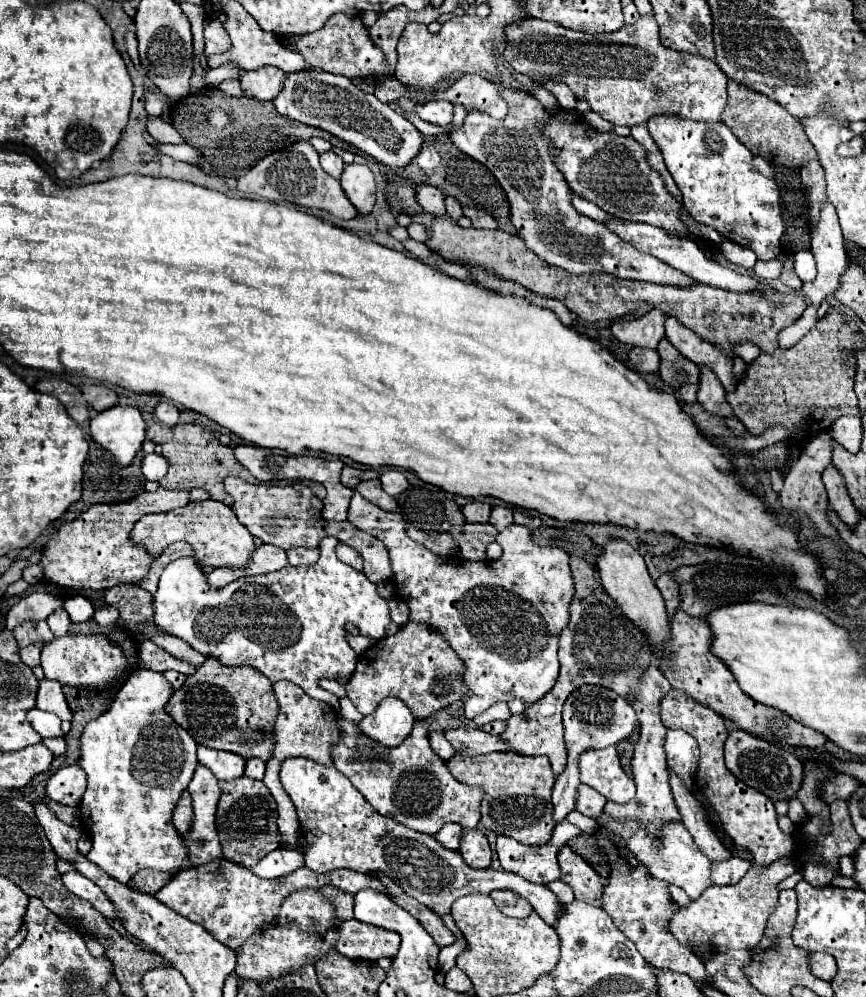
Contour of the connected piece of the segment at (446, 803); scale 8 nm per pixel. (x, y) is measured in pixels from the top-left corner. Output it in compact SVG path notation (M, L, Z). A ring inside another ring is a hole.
M338 715L340 743L332 747L334 767L352 781L380 815L392 817L414 831L436 835L446 823L460 823L466 829L474 829L480 823L480 801L484 791L456 781L448 771L446 761L432 751L428 743L428 725L434 719L434 715L416 719L410 737L402 745L380 747L360 731L360 725L348 723L348 719ZM380 757L392 757L392 761Z

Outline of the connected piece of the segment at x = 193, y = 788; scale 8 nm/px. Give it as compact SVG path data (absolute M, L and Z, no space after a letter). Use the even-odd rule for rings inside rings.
M198 765L188 791L192 793L192 803L194 803L194 823L190 833L184 835L184 843L190 849L190 861L196 867L222 857L214 825L220 787L218 781L214 779L214 773L208 767Z

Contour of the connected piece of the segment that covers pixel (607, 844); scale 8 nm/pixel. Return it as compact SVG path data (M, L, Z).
M600 829L596 833L598 837L598 847L608 855L612 873L610 873L610 885L604 887L604 897L602 897L602 909L610 915L614 925L630 939L636 943L638 951L642 957L654 965L656 969L664 971L674 971L674 973L684 973L692 977L694 981L704 979L708 973L704 969L704 961L700 961L698 955L694 955L690 949L680 945L674 935L668 931L668 917L672 915L672 903L670 903L670 893L668 893L668 883L654 879L646 867L632 857L630 849L624 845L624 841L616 835L610 835L608 831Z

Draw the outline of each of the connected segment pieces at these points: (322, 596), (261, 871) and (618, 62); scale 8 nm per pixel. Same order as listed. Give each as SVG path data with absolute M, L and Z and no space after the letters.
M325 537L320 541L320 559L310 567L284 567L276 573L242 577L226 587L214 589L208 585L206 573L192 557L180 557L172 561L162 577L158 591L154 595L154 623L168 631L174 637L184 639L196 651L218 657L226 665L250 665L272 683L288 679L302 687L310 697L320 699L334 709L338 709L338 697L318 687L320 679L350 679L356 667L356 653L344 637L344 625L354 623L360 629L360 635L382 639L386 637L386 627L390 623L388 601L376 593L376 585L366 579L364 573L348 567L335 554L338 540Z
M276 849L270 851L268 857L264 857L260 863L250 867L254 875L260 879L278 879L284 875L292 875L292 871L304 867L304 855L296 849Z
M642 15L638 19L636 25L624 25L622 29L618 31L612 31L612 33L604 33L604 35L588 35L588 33L580 33L580 31L568 31L566 27L558 27L556 23L550 23L550 21L542 21L542 19L532 19L532 17L526 17L522 21L516 21L516 23L510 23L506 27L506 49L502 51L504 59L518 71L518 73L524 73L528 77L532 77L534 81L538 79L554 79L558 77L560 81L564 81L576 95L576 99L580 97L586 97L592 111L598 113L602 119L610 121L612 125L628 125L628 127L634 127L634 125L640 125L640 123L646 123L652 115L662 115L662 113L676 113L684 119L696 119L696 121L720 121L720 115L726 107L726 83L728 83L728 77L720 71L720 67L700 55L690 55L690 53L678 53L674 49L668 49L660 43L660 37L658 37L658 25L654 21L652 15Z

